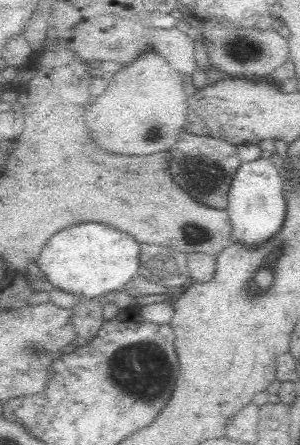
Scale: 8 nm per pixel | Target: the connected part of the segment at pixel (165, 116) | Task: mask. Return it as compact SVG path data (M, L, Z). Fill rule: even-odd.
M151 50L144 51L136 60L123 65L108 76L110 83L102 96L86 112L86 126L94 142L112 154L146 156L168 150L184 126L182 108L187 108L187 97L182 76L174 72L168 62Z

